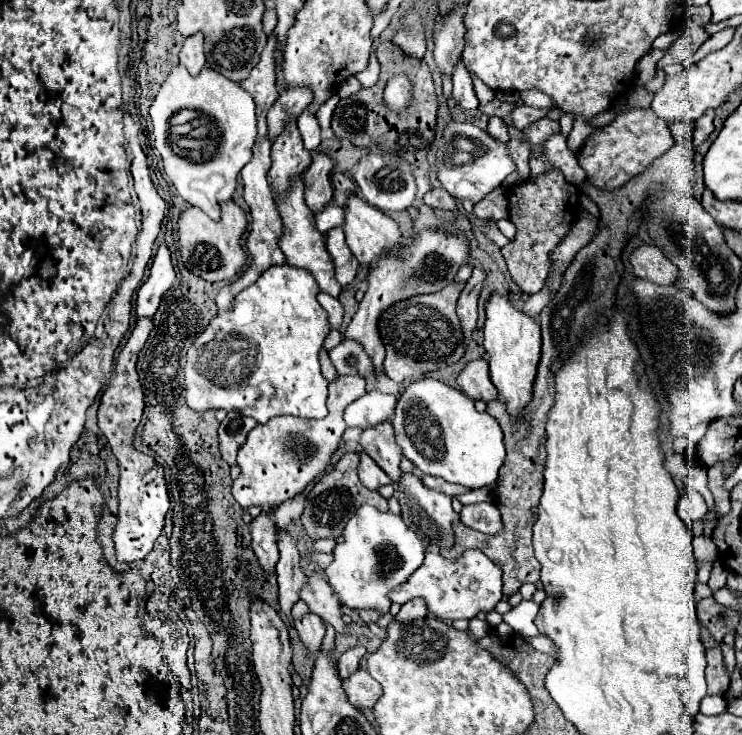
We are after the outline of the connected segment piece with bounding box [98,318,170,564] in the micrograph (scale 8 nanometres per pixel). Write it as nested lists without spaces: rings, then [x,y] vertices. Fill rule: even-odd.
[[[140,318],[130,332],[128,342],[120,350],[114,366],[114,376],[104,390],[100,398],[100,408],[98,408],[98,426],[102,434],[108,438],[110,450],[118,460],[118,470],[120,470],[120,482],[118,482],[118,522],[112,532],[114,548],[116,548],[116,558],[120,562],[136,562],[142,560],[154,546],[156,538],[162,534],[164,528],[164,518],[170,508],[170,498],[168,498],[168,488],[164,476],[146,476],[148,470],[156,466],[152,456],[144,456],[134,448],[134,434],[142,418],[144,410],[144,392],[142,384],[136,374],[136,358],[138,352],[142,350],[148,334],[152,330],[152,318]]]

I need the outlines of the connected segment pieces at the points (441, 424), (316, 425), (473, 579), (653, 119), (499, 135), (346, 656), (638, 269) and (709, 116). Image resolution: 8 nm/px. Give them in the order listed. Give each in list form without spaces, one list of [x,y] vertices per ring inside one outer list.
[[[414,380],[396,404],[392,426],[404,456],[424,474],[442,476],[470,490],[490,486],[498,478],[498,470],[504,462],[502,430],[498,422],[486,412],[476,412],[474,400],[442,380]]]
[[[336,376],[328,384],[328,416],[322,420],[308,420],[298,416],[274,416],[266,424],[258,424],[246,438],[238,452],[240,476],[232,484],[232,496],[244,510],[260,506],[262,512],[278,508],[282,502],[300,494],[310,482],[314,482],[328,466],[336,452],[346,422],[342,418],[344,408],[366,394],[366,380],[362,376]]]
[[[464,550],[456,560],[426,552],[422,568],[390,594],[390,600],[398,604],[406,604],[412,598],[422,598],[428,606],[428,616],[438,620],[470,620],[478,612],[490,612],[502,600],[502,570],[480,550]]]
[[[618,106],[622,110],[616,120],[604,128],[598,128],[584,144],[584,148],[578,154],[580,166],[586,170],[588,180],[598,188],[620,188],[630,178],[644,172],[654,158],[662,156],[672,144],[672,134],[668,130],[668,124],[658,118],[650,108],[626,108]]]
[[[492,116],[492,118],[488,120],[488,132],[490,132],[496,140],[500,140],[500,142],[508,142],[508,140],[510,140],[508,128],[506,128],[504,120],[498,118],[498,116]]]
[[[354,646],[354,648],[348,648],[340,658],[338,658],[338,674],[342,680],[346,680],[352,672],[358,670],[358,662],[360,658],[366,654],[366,648],[364,646]]]
[[[640,246],[630,254],[630,264],[638,278],[650,280],[654,284],[668,286],[678,278],[678,268],[656,248],[656,246]]]
[[[714,110],[704,112],[704,114],[694,122],[694,144],[696,144],[696,146],[700,146],[700,144],[706,140],[706,136],[714,130],[712,120],[714,120]]]

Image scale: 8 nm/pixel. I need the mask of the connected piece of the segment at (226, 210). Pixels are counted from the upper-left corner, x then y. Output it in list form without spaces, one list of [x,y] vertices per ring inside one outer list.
[[[222,202],[222,216],[218,222],[210,220],[200,208],[186,208],[176,226],[178,234],[178,250],[182,264],[196,276],[208,282],[234,280],[246,266],[246,254],[240,246],[240,236],[246,228],[244,210],[236,202]]]

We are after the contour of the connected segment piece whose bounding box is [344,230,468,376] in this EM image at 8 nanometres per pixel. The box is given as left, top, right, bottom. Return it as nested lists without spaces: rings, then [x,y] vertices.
[[[424,230],[416,240],[412,240],[408,246],[400,248],[400,256],[382,256],[374,270],[368,274],[368,290],[364,294],[364,300],[360,302],[354,318],[350,320],[344,338],[356,340],[362,344],[366,354],[370,356],[374,364],[376,376],[382,374],[382,362],[384,362],[384,344],[378,336],[378,318],[382,310],[386,310],[390,304],[416,296],[416,294],[428,294],[436,292],[448,284],[452,284],[458,268],[464,264],[468,256],[468,240],[464,236],[452,236],[440,230]]]

